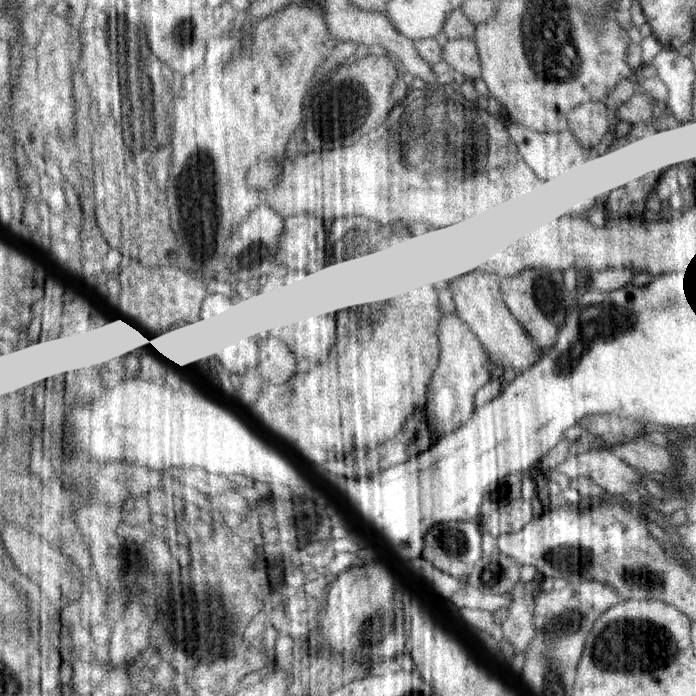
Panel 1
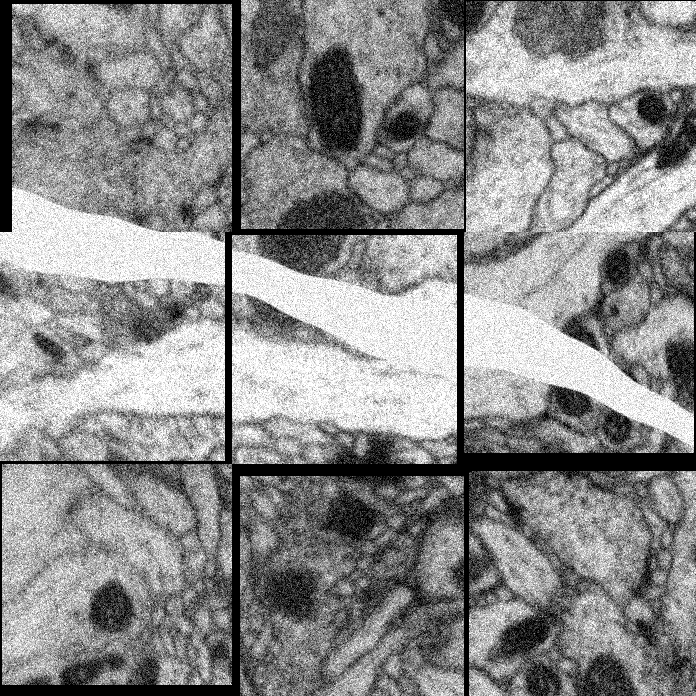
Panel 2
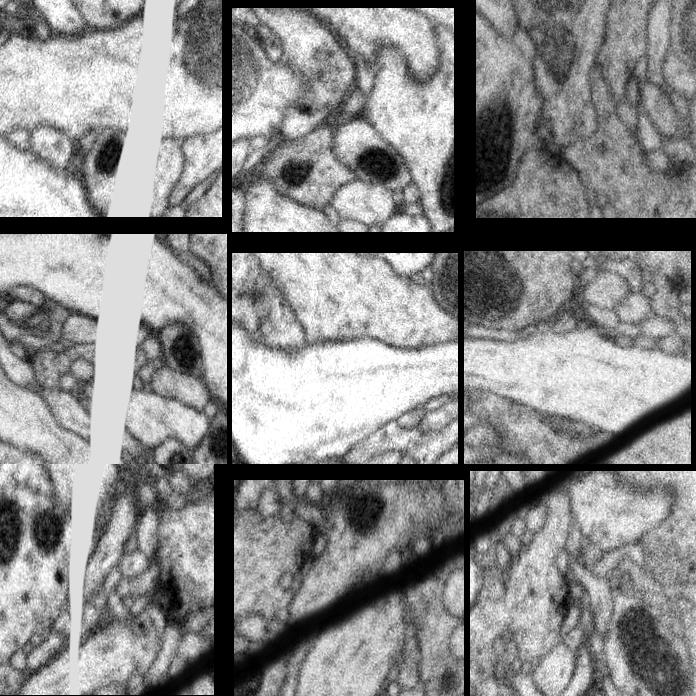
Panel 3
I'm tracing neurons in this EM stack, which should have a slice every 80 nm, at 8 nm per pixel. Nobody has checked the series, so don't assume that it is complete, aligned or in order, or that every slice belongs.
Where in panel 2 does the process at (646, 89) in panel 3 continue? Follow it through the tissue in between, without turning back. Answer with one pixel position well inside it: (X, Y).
(178, 103)

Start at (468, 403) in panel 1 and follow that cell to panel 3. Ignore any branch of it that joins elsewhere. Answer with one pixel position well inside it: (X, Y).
(238, 290)

